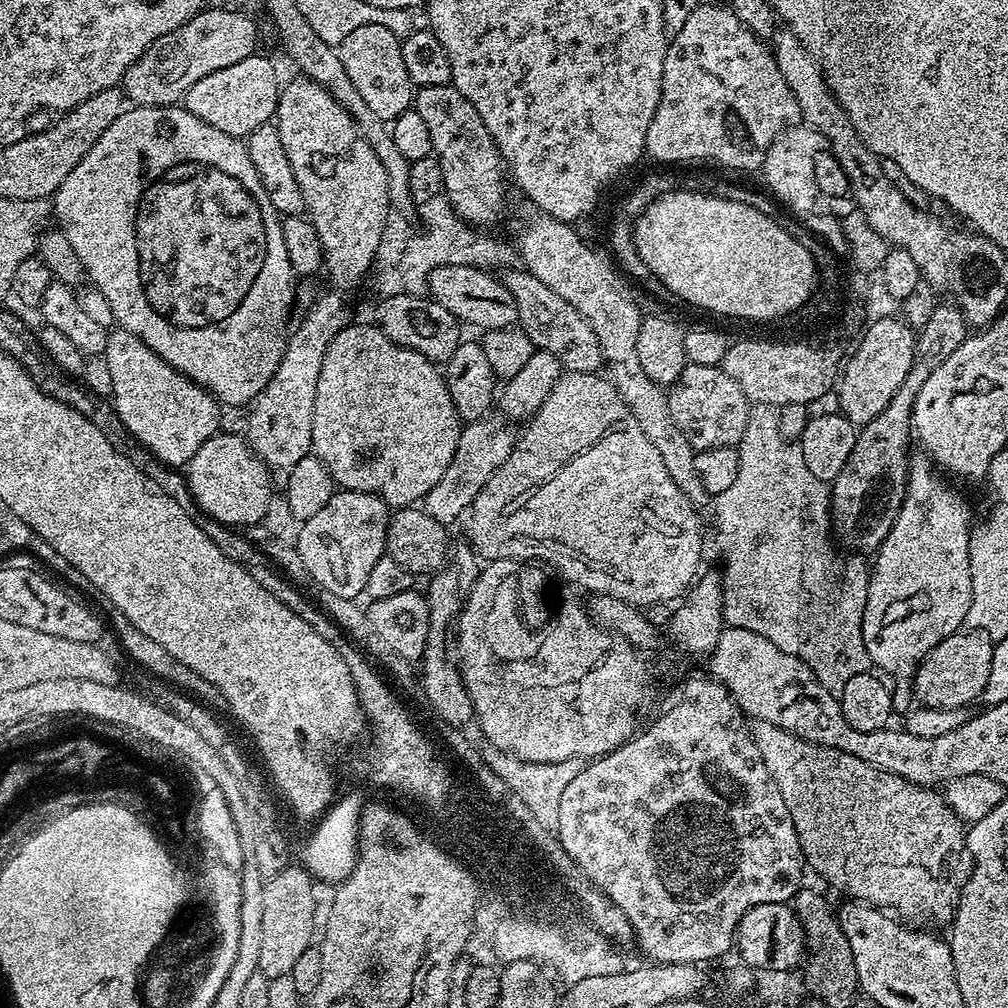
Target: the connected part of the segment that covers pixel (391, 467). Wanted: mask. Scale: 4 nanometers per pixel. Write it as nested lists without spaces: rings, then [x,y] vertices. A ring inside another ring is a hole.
[[[375,323],[347,324],[326,346],[326,358],[322,358],[322,374],[318,374],[318,390],[314,394],[314,426],[312,427],[312,452],[330,470],[333,481],[345,492],[369,492],[380,496],[384,503],[393,509],[407,508],[423,501],[424,495],[434,486],[438,486],[438,478],[446,474],[446,466],[450,466],[450,458],[454,458],[454,450],[458,446],[462,421],[454,410],[454,402],[450,398],[448,384],[444,373],[433,361],[414,350],[396,344]]]

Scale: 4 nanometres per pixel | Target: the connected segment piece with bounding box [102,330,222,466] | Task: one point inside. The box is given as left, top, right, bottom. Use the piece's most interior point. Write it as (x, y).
(169, 414)

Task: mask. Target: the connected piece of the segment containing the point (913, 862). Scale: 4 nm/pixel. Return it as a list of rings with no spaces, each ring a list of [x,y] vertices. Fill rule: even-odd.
[[[756,720],[750,731],[754,746],[758,746],[758,754],[762,754],[762,762],[766,762],[766,770],[770,770],[770,778],[774,778],[778,786],[778,794],[782,794],[786,802],[786,810],[790,810],[800,849],[811,871],[813,868],[826,883],[844,888],[848,895],[845,897],[870,904],[873,908],[891,910],[901,921],[916,926],[951,925],[960,889],[957,881],[948,880],[948,871],[966,852],[966,825],[956,817],[952,808],[937,802],[916,804],[908,812],[906,792],[917,791],[914,782],[878,770],[878,766],[854,758],[854,754],[842,754],[842,750],[806,742],[770,722]]]

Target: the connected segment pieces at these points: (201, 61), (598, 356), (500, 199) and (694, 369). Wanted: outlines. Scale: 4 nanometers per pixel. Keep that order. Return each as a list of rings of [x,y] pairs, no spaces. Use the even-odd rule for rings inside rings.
[[[208,6],[190,18],[190,22],[178,26],[178,30],[170,30],[170,34],[162,34],[162,38],[154,41],[126,70],[122,88],[133,105],[146,108],[176,106],[198,78],[206,78],[206,74],[214,74],[214,70],[226,70],[226,66],[234,66],[256,51],[256,24],[246,13]]]
[[[523,267],[505,271],[502,279],[510,294],[514,294],[518,306],[518,326],[530,338],[533,349],[554,354],[570,372],[601,371],[604,355],[598,334],[594,334],[590,322],[586,322],[586,318],[582,318],[582,314],[578,314],[578,310],[574,310],[562,294],[554,294],[542,278],[534,278],[534,274]]]
[[[451,84],[416,88],[414,110],[430,129],[432,150],[442,166],[444,192],[461,220],[473,226],[498,223],[504,212],[506,165],[478,110]]]
[[[687,363],[682,374],[667,389],[670,402],[670,414],[674,414],[674,422],[682,434],[692,443],[693,448],[705,450],[711,448],[731,448],[739,445],[742,434],[746,430],[746,422],[750,411],[750,401],[742,394],[742,386],[730,378],[720,366],[698,366]]]

